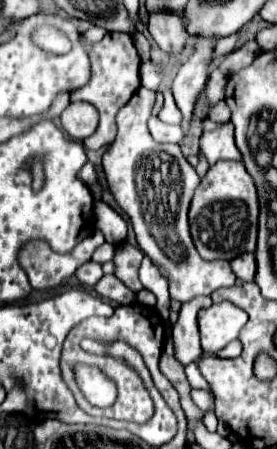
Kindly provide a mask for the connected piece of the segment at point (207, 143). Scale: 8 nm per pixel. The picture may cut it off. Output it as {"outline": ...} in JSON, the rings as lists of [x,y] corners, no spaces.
{"outline":[[[223,123],[215,131],[207,131],[201,135],[201,151],[207,157],[209,165],[217,163],[219,159],[235,159],[241,161],[241,153],[233,139],[233,125]]]}

